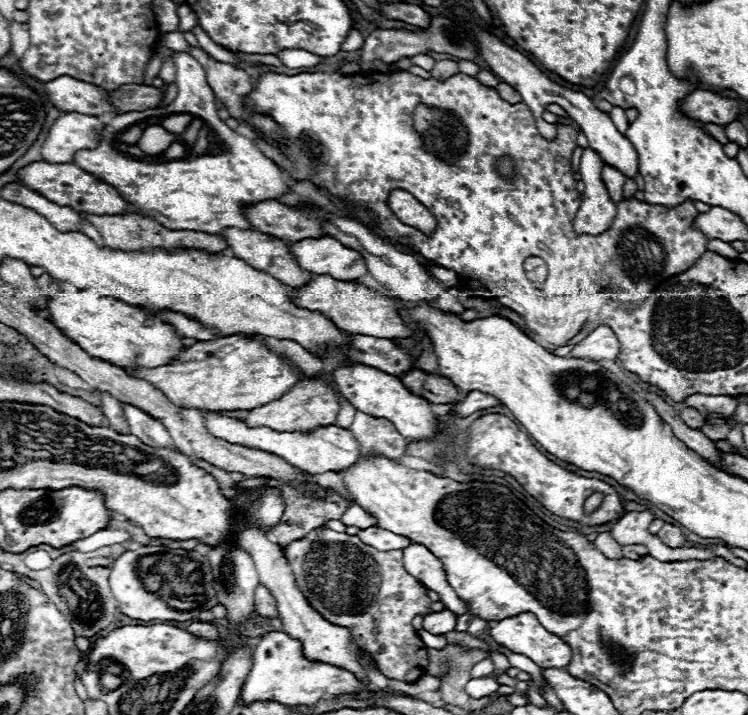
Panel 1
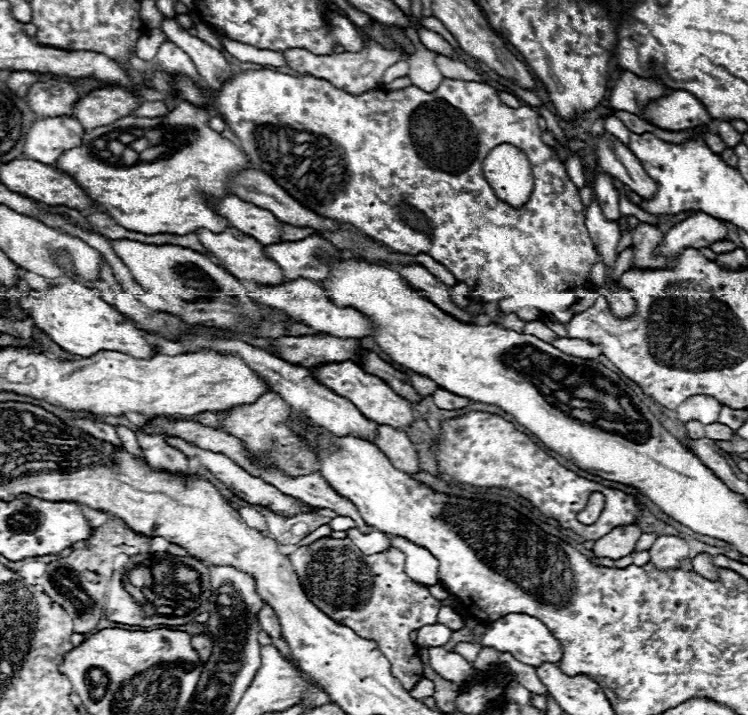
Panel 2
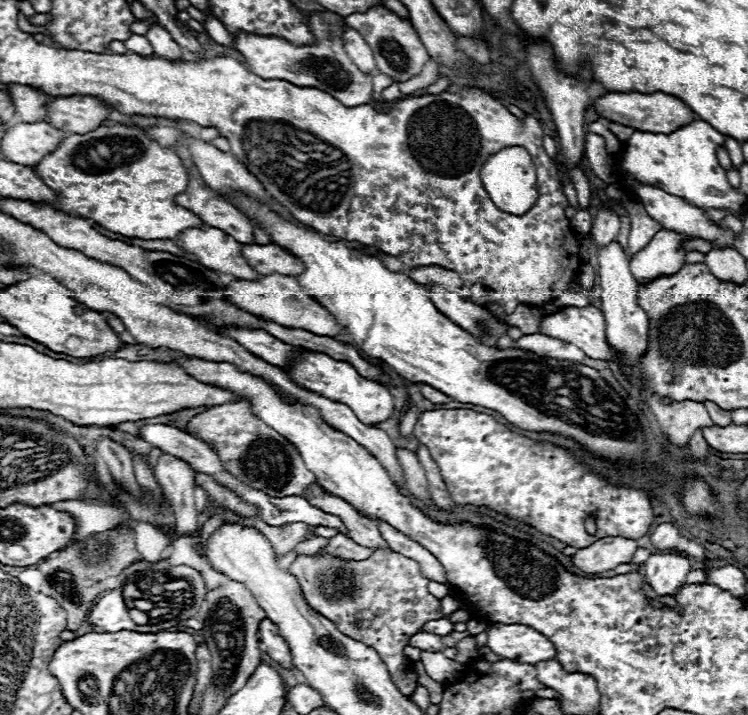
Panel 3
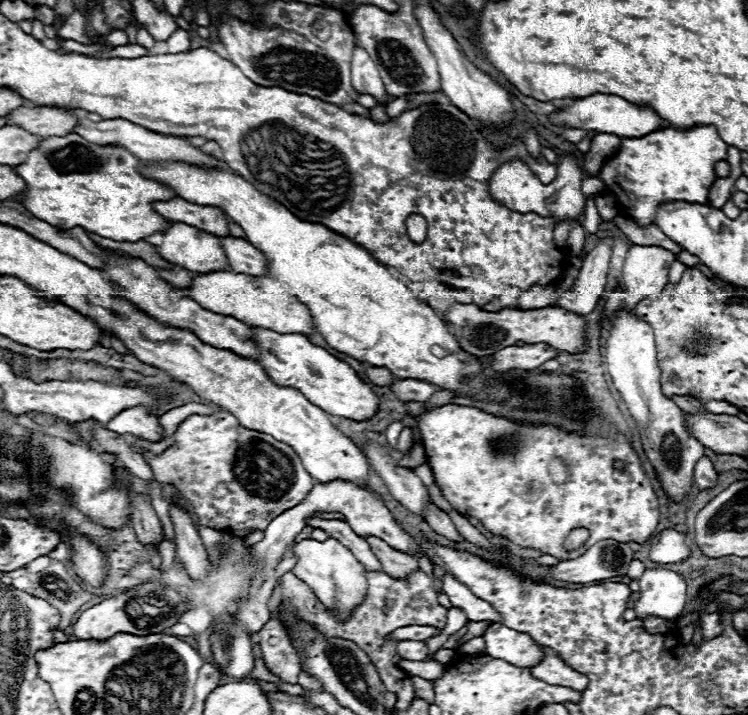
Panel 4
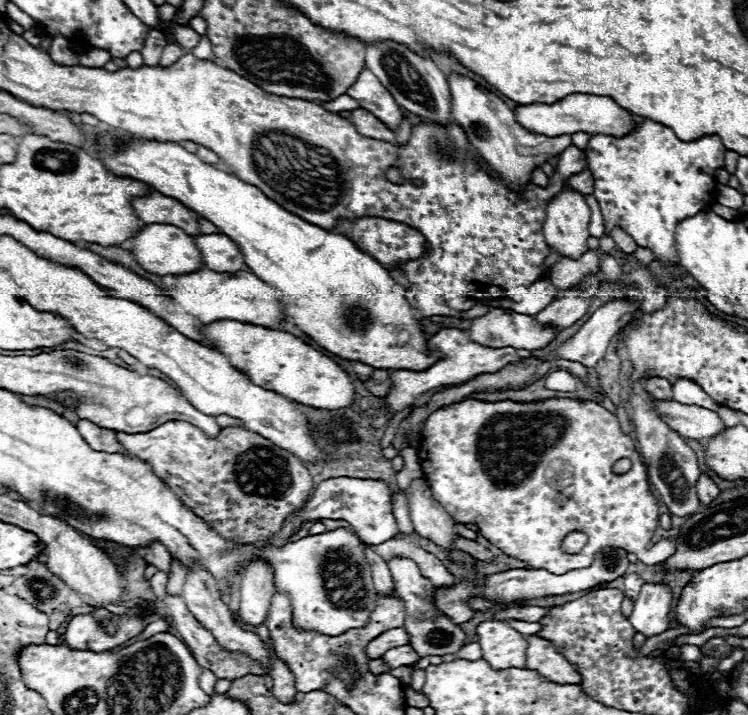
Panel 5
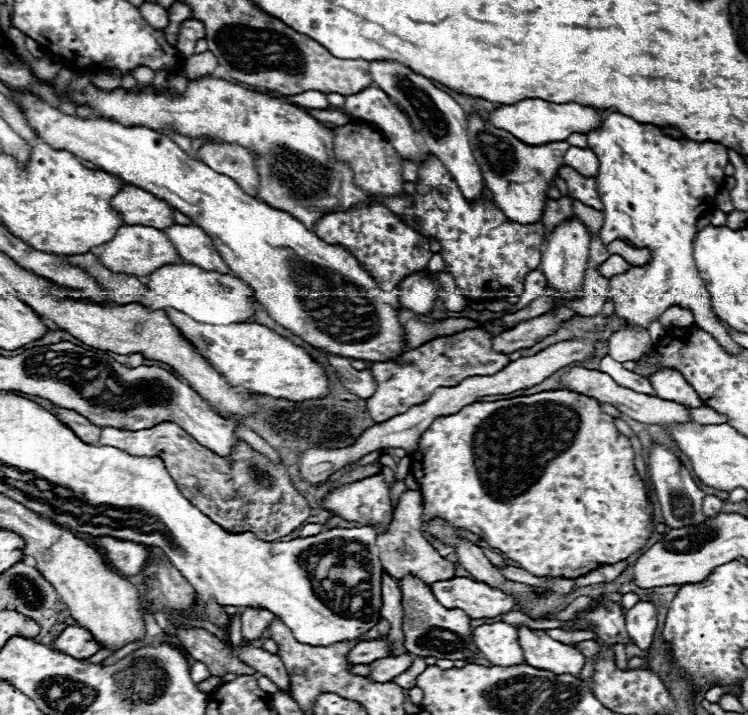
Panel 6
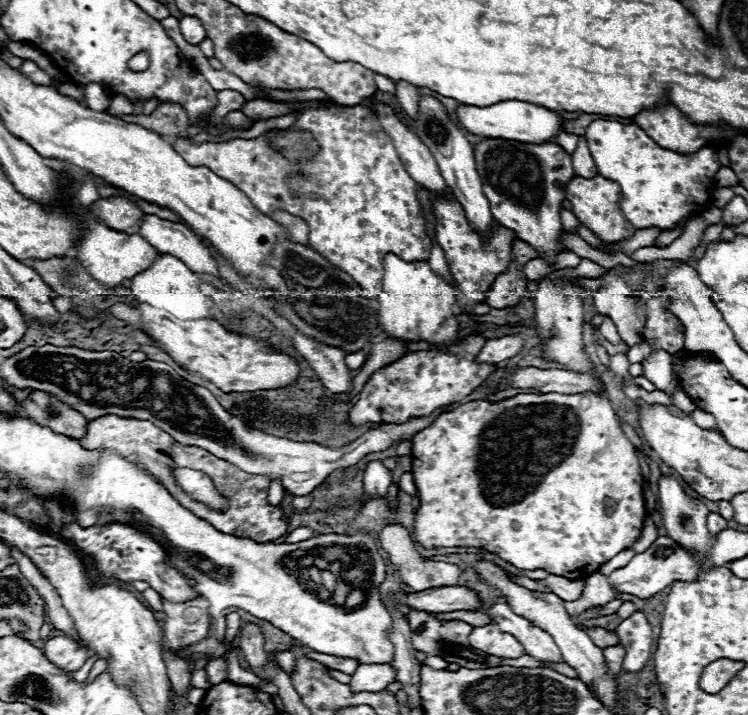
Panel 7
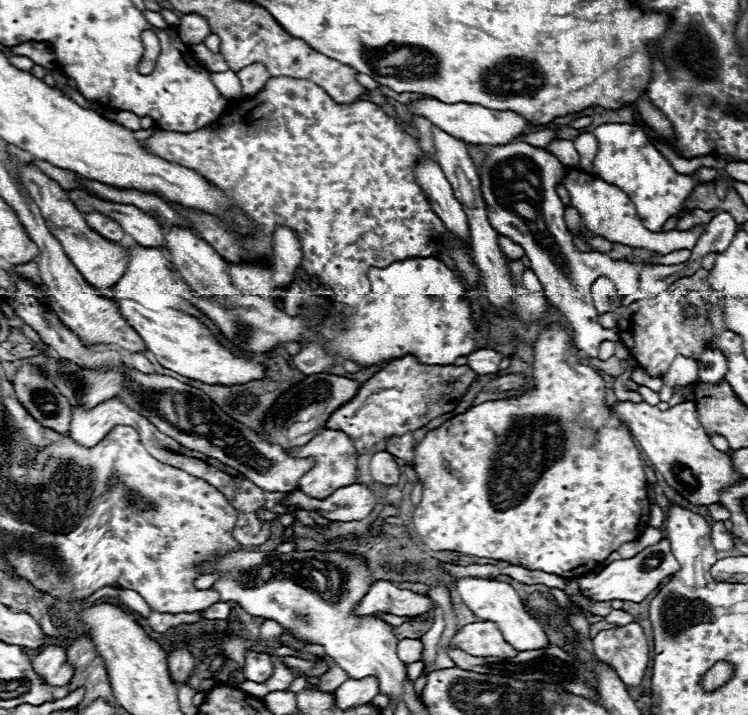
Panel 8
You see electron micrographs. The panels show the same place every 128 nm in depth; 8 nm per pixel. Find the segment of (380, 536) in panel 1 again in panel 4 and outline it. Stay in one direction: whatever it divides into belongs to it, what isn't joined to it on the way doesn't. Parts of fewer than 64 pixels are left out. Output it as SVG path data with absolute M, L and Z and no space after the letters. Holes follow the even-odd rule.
M306 538L294 544L290 552L298 558L298 562L290 572L296 574L306 586L312 586L312 592L316 594L316 598L320 598L320 602L324 602L324 606L328 606L330 614L336 614L340 622L346 622L352 616L352 610L360 606L366 596L368 584L366 584L362 564L336 538L328 538L324 542Z

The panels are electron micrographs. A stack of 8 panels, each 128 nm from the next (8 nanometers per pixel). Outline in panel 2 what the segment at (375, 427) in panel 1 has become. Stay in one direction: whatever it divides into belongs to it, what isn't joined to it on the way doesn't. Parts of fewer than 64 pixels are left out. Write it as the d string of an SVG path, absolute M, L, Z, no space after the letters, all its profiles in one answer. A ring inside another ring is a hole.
M380 424L376 446L388 456L388 460L398 470L404 470L406 474L412 474L412 476L416 476L420 472L416 450L404 432L400 432L392 426Z

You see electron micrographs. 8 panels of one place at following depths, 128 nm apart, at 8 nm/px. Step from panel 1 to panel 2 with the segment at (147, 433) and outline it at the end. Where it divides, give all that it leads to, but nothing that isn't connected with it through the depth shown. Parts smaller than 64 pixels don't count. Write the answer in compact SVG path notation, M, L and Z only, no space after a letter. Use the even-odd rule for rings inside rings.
M138 430L136 438L140 442L140 448L144 450L148 464L154 470L168 470L170 474L184 474L184 476L192 474L188 468L186 456L180 450L168 446L160 434L150 436L150 434Z

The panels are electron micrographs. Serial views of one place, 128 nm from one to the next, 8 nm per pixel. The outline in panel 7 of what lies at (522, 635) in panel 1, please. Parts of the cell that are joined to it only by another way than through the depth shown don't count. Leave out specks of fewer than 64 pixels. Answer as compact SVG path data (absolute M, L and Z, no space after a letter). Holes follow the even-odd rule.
M496 624L486 626L474 626L472 634L468 636L472 642L472 648L484 650L490 656L498 658L520 658L524 654L524 648L512 634L500 632Z

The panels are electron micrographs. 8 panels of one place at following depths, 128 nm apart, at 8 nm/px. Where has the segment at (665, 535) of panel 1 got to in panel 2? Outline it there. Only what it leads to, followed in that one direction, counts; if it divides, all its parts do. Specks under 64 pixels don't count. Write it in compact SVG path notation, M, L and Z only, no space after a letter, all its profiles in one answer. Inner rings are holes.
M660 536L650 548L650 562L660 570L676 570L688 558L688 544L676 536Z

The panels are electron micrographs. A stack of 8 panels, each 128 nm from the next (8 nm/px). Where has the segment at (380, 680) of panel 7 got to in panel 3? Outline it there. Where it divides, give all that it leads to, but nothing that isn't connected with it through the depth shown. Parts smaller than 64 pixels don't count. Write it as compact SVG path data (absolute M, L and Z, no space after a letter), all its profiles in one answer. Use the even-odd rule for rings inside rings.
M418 632L408 640L408 646L414 646L422 652L442 652L442 638L436 634L428 634L428 632Z

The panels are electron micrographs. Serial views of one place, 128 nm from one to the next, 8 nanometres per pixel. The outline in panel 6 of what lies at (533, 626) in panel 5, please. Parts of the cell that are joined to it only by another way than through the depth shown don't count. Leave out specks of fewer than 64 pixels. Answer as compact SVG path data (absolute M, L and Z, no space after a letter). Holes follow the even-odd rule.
M552 628L552 630L546 630L554 640L562 642L562 644L578 644L582 640L594 640L596 641L596 635L593 632L586 632L586 630L576 630L576 632L566 632L566 630L560 630L560 628Z

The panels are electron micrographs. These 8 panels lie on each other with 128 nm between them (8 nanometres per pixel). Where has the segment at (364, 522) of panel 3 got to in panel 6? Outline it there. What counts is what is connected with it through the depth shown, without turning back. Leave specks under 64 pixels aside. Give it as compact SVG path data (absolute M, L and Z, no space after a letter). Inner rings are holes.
M414 576L400 580L402 586L402 606L404 606L404 636L406 650L416 656L434 656L446 660L468 660L480 658L480 652L472 640L470 618L462 610L448 610L436 602L430 586L422 584Z

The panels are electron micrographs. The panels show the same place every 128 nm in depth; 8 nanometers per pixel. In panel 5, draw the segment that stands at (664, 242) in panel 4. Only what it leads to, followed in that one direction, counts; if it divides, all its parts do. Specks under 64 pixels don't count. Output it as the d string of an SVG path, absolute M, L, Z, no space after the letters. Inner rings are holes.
M612 230L612 240L616 242L616 246L622 250L622 252L626 252L626 254L632 254L632 252L636 252L636 248L638 248L638 244L624 232L624 230Z

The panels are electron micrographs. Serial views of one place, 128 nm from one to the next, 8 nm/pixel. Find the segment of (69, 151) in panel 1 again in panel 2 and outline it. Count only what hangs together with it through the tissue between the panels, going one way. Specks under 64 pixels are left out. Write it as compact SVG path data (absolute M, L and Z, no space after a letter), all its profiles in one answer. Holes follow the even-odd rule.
M68 116L36 120L24 136L22 154L28 160L54 164L64 150L82 144L82 134L82 126Z

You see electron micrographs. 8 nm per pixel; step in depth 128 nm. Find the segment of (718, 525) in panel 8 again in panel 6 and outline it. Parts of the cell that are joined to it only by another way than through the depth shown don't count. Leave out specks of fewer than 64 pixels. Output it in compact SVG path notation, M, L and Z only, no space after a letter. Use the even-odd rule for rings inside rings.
M706 496L702 510L704 510L704 514L706 514L708 518L714 518L716 514L722 512L722 502L720 502L716 496Z

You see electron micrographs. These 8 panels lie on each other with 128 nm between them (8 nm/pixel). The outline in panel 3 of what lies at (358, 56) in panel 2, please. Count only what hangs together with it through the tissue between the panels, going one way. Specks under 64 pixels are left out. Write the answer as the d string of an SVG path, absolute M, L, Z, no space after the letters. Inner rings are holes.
M310 12L308 28L314 34L316 42L306 46L294 46L278 36L234 34L240 62L246 66L246 70L252 70L252 74L260 78L280 78L292 82L294 86L316 86L318 90L332 94L344 106L368 104L372 96L372 76L364 76L344 52L342 44L342 32L346 28L344 18L332 12Z

